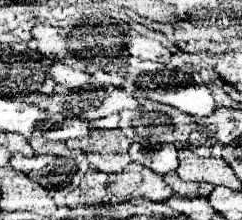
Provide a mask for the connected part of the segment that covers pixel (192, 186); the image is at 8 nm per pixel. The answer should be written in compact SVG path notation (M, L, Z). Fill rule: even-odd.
M180 179L178 180L178 187L174 190L176 194L180 196L185 196L188 198L195 198L198 197L198 189L200 187L199 183L195 182L184 182ZM180 184L180 185L179 185Z

